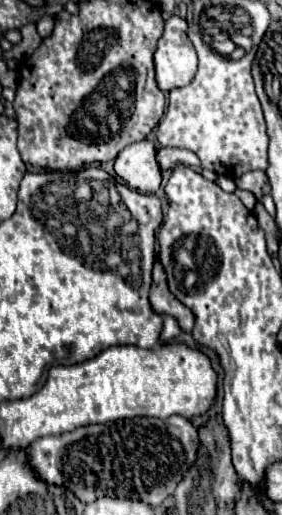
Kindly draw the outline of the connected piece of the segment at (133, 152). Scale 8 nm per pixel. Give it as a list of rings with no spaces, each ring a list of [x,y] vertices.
[[[149,139],[131,143],[115,159],[115,173],[139,193],[155,193],[161,185],[161,169],[155,159],[155,145]]]

